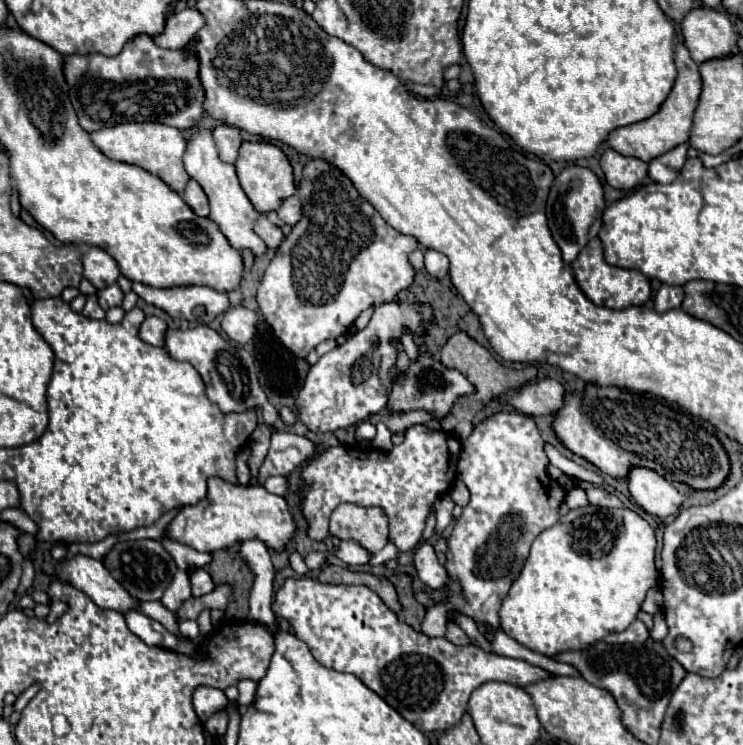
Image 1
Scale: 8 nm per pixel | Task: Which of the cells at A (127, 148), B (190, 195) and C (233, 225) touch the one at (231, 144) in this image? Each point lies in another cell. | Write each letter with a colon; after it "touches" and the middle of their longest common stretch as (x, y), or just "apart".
A: apart
B: apart
C: touches (217, 150)

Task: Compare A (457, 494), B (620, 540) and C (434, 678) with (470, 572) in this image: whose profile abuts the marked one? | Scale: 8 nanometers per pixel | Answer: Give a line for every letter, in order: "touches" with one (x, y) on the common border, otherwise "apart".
A: touches (467, 489)
B: touches (521, 569)
C: touches (431, 636)

